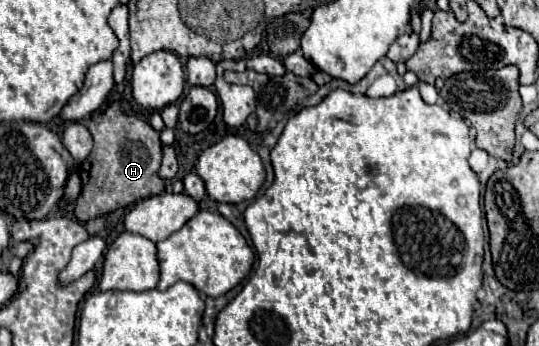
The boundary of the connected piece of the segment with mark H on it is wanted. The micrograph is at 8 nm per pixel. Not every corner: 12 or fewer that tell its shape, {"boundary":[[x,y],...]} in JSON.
{"boundary":[[113,102],[87,120],[81,222],[165,190],[159,132]]}

